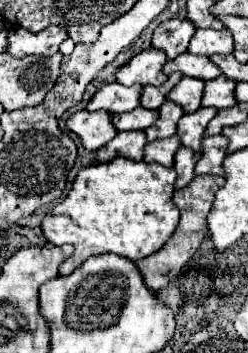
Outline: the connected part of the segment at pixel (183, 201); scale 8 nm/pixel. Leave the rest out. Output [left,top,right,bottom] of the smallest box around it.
[138,175,224,291]

